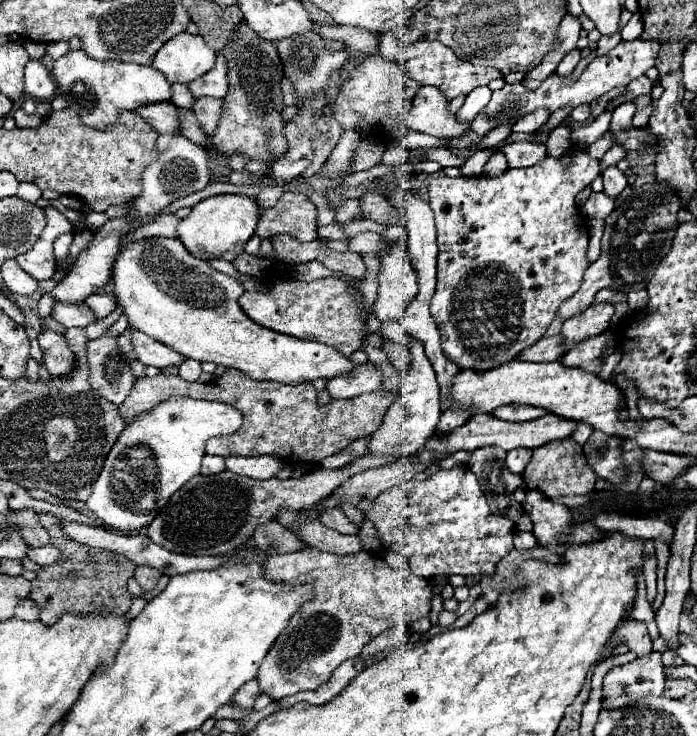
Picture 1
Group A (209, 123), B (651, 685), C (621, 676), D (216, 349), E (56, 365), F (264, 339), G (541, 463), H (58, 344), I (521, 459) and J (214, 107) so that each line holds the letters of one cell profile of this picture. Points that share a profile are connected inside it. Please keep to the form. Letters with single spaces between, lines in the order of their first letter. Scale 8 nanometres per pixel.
A J
B C
D F
E H
G
I

